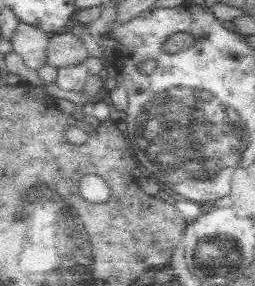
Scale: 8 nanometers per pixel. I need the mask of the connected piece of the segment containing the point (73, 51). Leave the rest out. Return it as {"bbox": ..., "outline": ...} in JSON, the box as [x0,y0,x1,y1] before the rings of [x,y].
{"bbox":[46,31,88,67],"outline":[[[63,31],[50,36],[46,56],[47,65],[51,67],[76,67],[86,62],[88,49],[78,36],[74,36],[70,31]]]}

